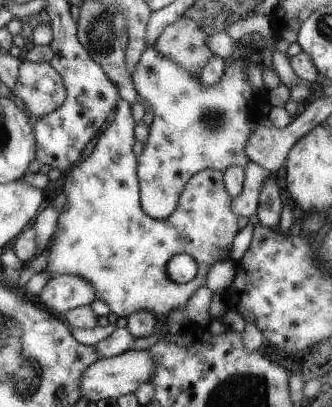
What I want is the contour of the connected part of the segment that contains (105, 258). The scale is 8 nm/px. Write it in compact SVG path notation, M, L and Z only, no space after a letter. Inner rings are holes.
M120 98L114 120L100 133L92 153L78 165L66 172L63 193L66 195L66 207L58 216L58 225L50 245L48 263L44 267L50 277L58 274L80 275L94 287L96 299L101 299L117 317L127 318L134 311L148 311L154 317L169 315L174 309L183 310L192 295L200 287L207 285L206 275L214 263L230 258L234 237L239 232L237 215L231 207L231 195L223 180L223 171L204 169L186 183L180 194L178 205L166 219L154 219L141 206L139 179L137 176L137 158L132 151L135 142L135 119L131 104ZM188 254L197 263L198 273L188 283L174 283L165 267L172 255Z

